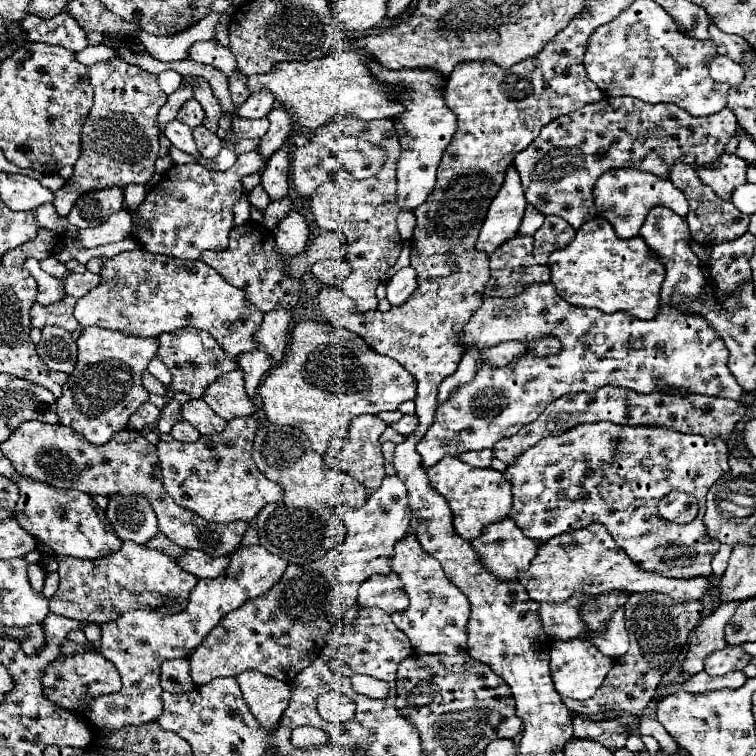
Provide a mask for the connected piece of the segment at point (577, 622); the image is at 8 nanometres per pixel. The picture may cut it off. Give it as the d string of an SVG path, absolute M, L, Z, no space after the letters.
M574 595L574 599L568 599L566 603L540 605L540 619L542 625L552 639L574 639L574 637L586 637L588 629L582 623L578 615L578 607L584 599L592 595Z

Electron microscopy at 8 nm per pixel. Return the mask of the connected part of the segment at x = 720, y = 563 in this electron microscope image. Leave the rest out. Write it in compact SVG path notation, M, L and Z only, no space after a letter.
M720 547L720 551L714 555L714 559L712 559L712 575L714 577L722 577L724 575L730 553L732 553L732 547Z

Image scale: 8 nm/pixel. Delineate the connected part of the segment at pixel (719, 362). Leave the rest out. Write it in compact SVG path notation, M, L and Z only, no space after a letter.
M654 207L640 229L640 237L666 269L660 311L650 321L634 319L634 315L626 315L624 311L602 315L598 309L574 307L556 293L552 283L532 283L520 295L508 299L484 295L482 305L474 317L470 317L458 339L464 351L470 347L486 349L504 341L532 345L542 337L558 337L562 349L550 357L536 357L528 351L506 367L480 363L476 377L456 387L450 397L438 405L428 435L416 445L422 459L442 459L444 455L492 449L500 439L516 435L524 425L538 419L546 405L562 395L594 393L604 385L624 387L636 393L654 393L656 377L660 377L666 385L688 393L736 401L744 397L742 387L726 365L728 351L718 333L708 327L700 315L682 315L670 307L670 295L676 291L686 293L686 289L692 289L692 295L702 295L704 291L704 275L688 243L688 223L666 207Z

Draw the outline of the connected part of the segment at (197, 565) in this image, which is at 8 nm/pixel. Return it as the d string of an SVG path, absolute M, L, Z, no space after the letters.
M184 551L180 557L178 557L178 565L196 575L198 579L204 579L204 577L216 577L220 575L224 569L226 569L226 563L228 563L228 557L226 559L214 559L214 557L208 557L204 551Z

